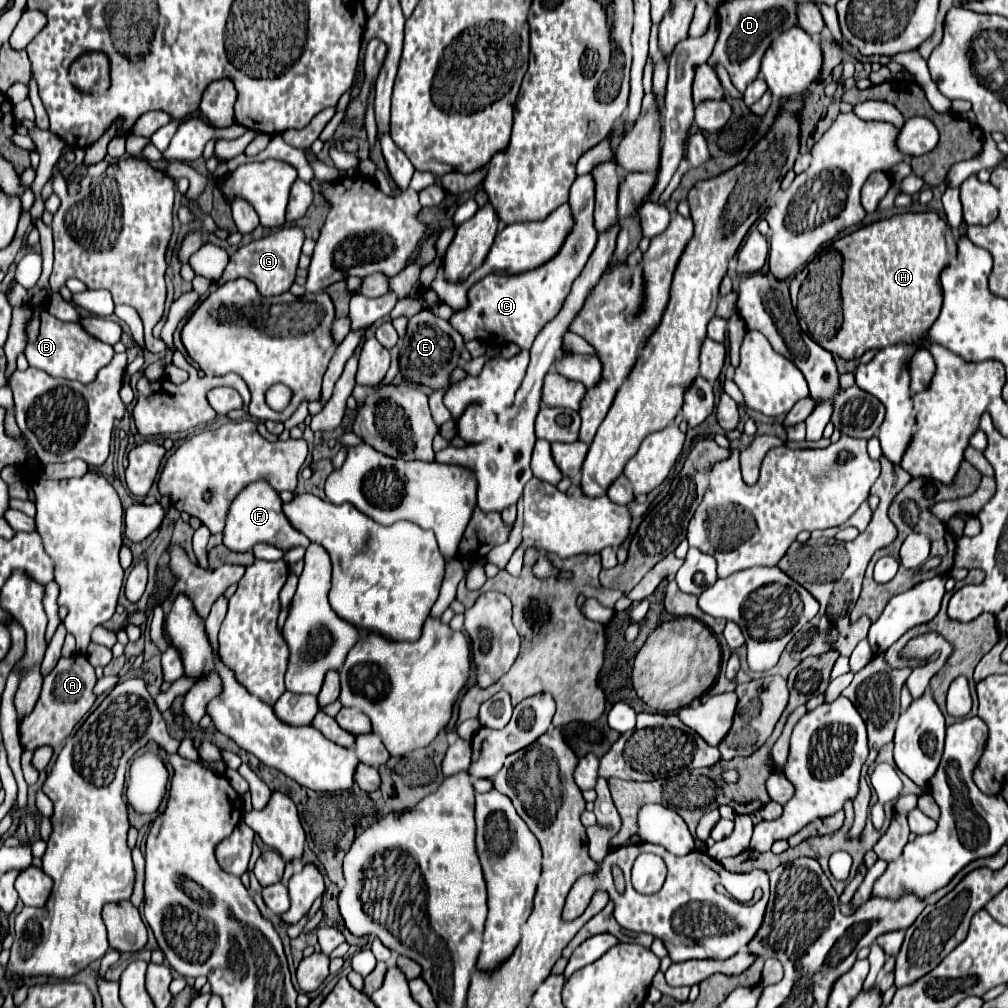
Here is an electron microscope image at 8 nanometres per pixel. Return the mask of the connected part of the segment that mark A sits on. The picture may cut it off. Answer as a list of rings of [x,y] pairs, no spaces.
[[[76,653],[72,657],[62,657],[56,665],[56,669],[44,677],[42,693],[38,699],[38,705],[20,721],[20,743],[22,749],[36,751],[44,745],[52,747],[54,751],[60,749],[62,741],[74,731],[74,727],[80,723],[80,719],[90,711],[90,707],[96,701],[94,685],[96,685],[96,673],[90,665],[88,657],[82,653]]]

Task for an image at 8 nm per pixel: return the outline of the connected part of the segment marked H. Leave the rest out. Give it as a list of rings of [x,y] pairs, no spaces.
[[[906,213],[906,215],[896,215],[872,225],[866,225],[846,237],[842,237],[840,241],[834,243],[834,249],[838,249],[838,253],[842,253],[842,313],[844,313],[844,321],[840,331],[826,341],[824,349],[828,349],[834,355],[840,355],[842,359],[860,359],[866,351],[870,349],[884,349],[888,345],[900,343],[900,341],[914,341],[920,339],[932,325],[932,321],[938,317],[940,313],[940,305],[942,305],[942,291],[940,291],[940,271],[952,263],[956,259],[956,243],[952,239],[952,229],[948,227],[948,223],[944,223],[936,213]]]

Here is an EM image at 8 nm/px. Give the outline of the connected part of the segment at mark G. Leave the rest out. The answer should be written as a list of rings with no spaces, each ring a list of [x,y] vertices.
[[[284,227],[278,233],[272,233],[268,237],[252,241],[252,243],[240,247],[230,257],[230,263],[224,269],[224,275],[218,279],[216,285],[222,285],[226,279],[246,277],[246,279],[256,283],[258,293],[262,293],[262,297],[286,293],[292,287],[294,277],[296,277],[296,267],[298,267],[298,257],[300,257],[302,243],[304,243],[304,231],[300,227]]]

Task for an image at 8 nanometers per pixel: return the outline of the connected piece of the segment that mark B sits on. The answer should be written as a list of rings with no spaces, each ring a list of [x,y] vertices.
[[[34,305],[32,317],[26,325],[26,347],[24,355],[30,363],[30,367],[42,369],[48,375],[64,377],[64,379],[76,379],[80,383],[90,383],[96,379],[96,373],[100,367],[108,365],[114,357],[112,345],[106,345],[98,341],[96,337],[90,337],[86,329],[82,329],[80,323],[66,323],[50,315],[44,307]]]

